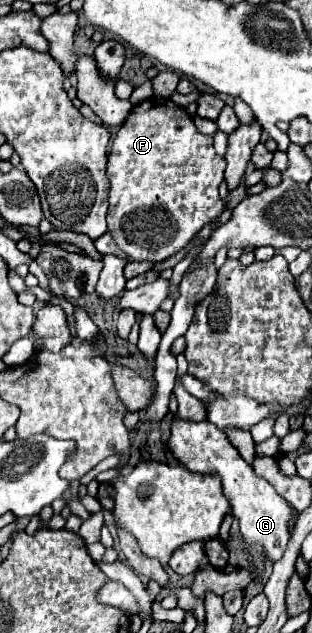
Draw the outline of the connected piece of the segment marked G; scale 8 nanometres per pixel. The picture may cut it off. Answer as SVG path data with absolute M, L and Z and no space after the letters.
M174 418L168 450L190 472L218 474L222 480L222 492L232 506L232 514L240 522L240 534L246 546L258 546L262 550L262 556L272 562L282 558L282 552L290 540L290 520L296 516L296 510L282 496L278 496L270 482L254 474L252 466L230 444L222 430L208 422L188 422Z

